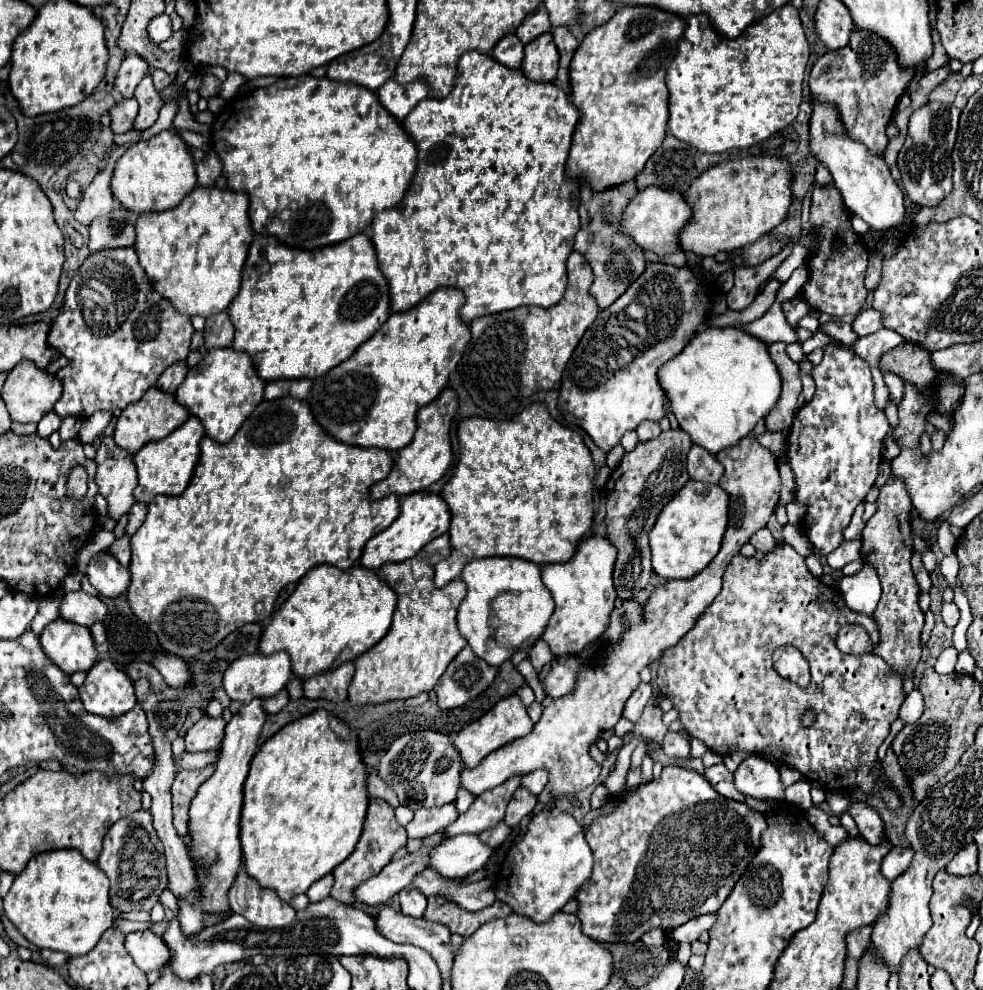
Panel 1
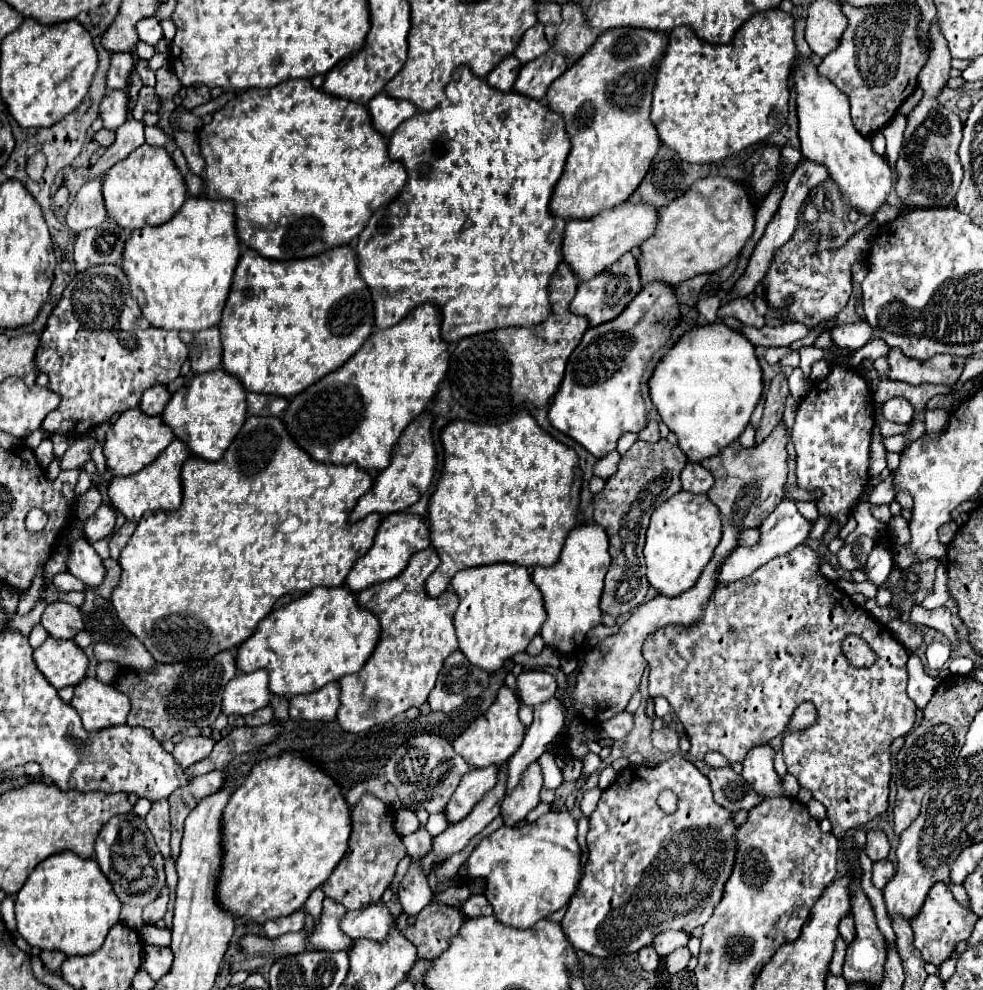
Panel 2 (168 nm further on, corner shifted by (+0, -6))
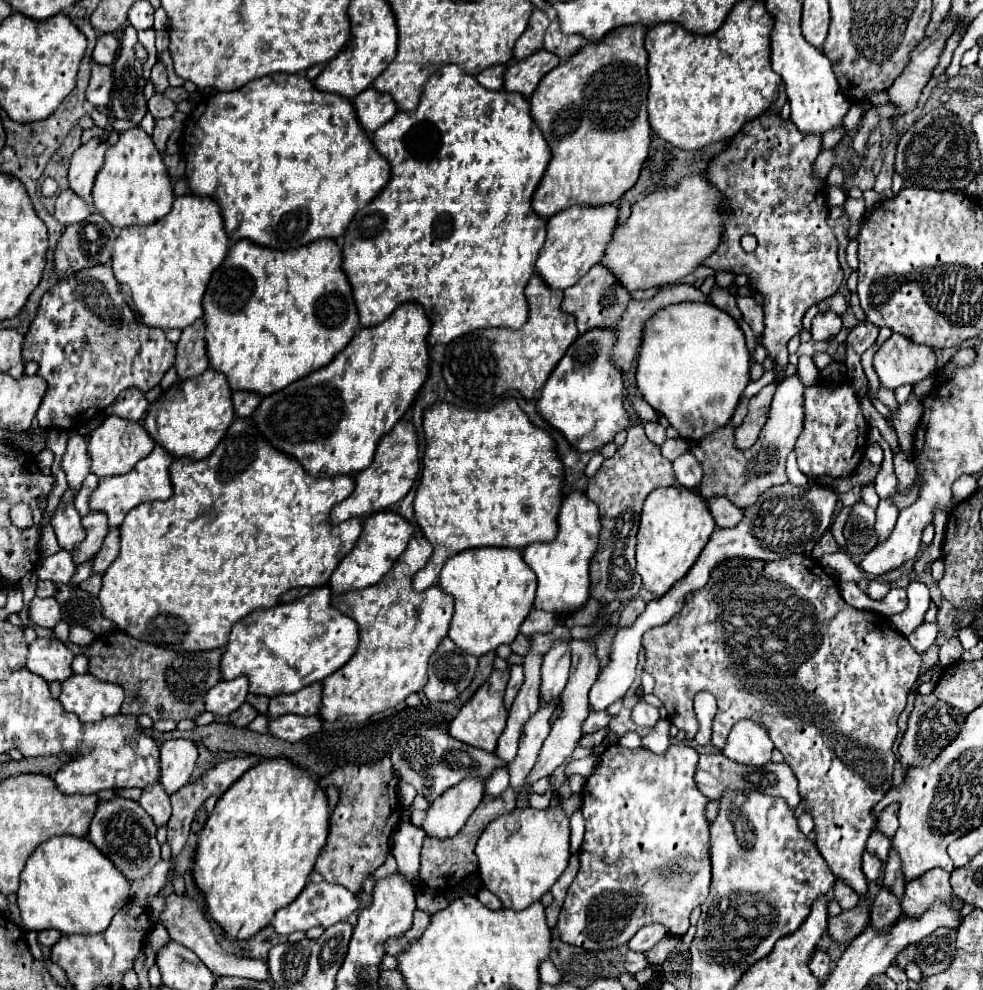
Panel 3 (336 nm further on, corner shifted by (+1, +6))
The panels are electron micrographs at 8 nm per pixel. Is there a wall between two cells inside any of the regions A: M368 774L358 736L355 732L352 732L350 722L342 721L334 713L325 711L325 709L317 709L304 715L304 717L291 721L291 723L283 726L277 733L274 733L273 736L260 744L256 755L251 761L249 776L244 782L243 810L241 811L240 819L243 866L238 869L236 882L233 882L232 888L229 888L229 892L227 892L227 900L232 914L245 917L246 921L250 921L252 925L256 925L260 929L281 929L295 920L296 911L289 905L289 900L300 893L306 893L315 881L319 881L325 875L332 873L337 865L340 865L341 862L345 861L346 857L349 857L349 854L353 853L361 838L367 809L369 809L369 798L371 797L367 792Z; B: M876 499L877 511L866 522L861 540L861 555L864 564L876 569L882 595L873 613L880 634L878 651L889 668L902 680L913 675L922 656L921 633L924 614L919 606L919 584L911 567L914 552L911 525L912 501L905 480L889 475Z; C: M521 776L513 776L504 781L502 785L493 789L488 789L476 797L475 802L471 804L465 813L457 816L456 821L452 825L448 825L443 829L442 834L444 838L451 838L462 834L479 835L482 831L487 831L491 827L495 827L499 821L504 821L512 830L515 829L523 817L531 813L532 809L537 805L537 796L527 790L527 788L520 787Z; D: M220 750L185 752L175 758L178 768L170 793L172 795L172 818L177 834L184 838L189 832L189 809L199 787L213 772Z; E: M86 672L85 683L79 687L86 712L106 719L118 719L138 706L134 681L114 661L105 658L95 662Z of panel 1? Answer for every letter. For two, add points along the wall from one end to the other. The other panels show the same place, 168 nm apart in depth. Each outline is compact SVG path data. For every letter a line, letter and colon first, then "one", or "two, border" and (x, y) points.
A: two, border (243, 865), (244, 870), (250, 876), (262, 886), (271, 888), (287, 902)
B: one
C: two, border (519, 787), (509, 798), (503, 819)
D: two, border (213, 764), (206, 764), (198, 769), (178, 768)
E: one

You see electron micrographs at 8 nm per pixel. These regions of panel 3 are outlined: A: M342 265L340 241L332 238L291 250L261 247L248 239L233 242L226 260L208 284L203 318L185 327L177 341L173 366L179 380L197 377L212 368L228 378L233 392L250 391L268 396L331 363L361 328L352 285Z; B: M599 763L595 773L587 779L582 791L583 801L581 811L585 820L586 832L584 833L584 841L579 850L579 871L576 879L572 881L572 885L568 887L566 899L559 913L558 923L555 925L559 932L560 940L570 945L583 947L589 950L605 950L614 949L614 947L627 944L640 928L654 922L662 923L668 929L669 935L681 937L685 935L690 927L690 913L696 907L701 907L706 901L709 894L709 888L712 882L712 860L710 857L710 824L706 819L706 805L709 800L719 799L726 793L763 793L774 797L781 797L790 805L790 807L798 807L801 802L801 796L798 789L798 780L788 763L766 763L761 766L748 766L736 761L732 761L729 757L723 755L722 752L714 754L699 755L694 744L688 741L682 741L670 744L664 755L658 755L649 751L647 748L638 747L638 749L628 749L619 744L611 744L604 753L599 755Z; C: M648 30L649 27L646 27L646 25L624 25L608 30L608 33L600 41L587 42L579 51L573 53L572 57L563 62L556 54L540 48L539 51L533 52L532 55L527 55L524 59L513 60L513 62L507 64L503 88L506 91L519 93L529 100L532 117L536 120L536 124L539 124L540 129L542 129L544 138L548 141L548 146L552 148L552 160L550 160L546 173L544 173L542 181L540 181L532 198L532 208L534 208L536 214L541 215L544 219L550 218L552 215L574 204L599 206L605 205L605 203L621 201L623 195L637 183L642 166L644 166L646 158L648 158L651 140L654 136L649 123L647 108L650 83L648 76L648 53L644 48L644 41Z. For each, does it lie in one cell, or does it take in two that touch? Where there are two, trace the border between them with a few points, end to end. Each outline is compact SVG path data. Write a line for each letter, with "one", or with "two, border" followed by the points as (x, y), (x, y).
A: two, border (203, 318), (205, 324), (205, 348), (210, 367)
B: two, border (699, 755), (693, 779), (697, 788), (708, 800)
C: two, border (560, 63), (554, 66), (539, 81), (538, 86), (528, 99)

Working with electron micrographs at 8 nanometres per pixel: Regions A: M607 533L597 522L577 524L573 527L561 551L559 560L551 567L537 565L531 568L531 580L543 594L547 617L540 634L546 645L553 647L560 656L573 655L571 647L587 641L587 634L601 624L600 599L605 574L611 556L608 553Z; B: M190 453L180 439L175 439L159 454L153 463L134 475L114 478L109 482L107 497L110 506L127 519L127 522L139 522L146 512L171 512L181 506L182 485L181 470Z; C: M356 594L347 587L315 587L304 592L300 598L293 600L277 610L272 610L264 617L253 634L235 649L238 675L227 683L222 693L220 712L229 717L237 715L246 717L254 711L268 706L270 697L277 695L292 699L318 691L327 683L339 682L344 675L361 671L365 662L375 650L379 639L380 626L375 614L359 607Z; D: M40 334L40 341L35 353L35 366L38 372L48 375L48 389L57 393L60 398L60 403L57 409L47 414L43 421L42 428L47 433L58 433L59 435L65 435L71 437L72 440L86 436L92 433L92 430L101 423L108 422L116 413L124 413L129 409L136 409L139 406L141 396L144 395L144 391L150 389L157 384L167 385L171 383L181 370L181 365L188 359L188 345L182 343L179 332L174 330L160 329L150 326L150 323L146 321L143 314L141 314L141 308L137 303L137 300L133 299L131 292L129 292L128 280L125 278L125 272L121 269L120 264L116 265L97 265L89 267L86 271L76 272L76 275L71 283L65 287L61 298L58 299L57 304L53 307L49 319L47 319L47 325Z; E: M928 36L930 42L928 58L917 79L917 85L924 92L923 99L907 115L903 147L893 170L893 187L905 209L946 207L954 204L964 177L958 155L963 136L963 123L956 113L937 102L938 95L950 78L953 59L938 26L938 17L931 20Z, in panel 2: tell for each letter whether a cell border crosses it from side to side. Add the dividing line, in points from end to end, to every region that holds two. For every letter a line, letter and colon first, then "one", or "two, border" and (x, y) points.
A: one
B: one
C: two, border (238, 674), (254, 671), (258, 668), (264, 669), (268, 676), (268, 690), (272, 694)
D: one
E: one

